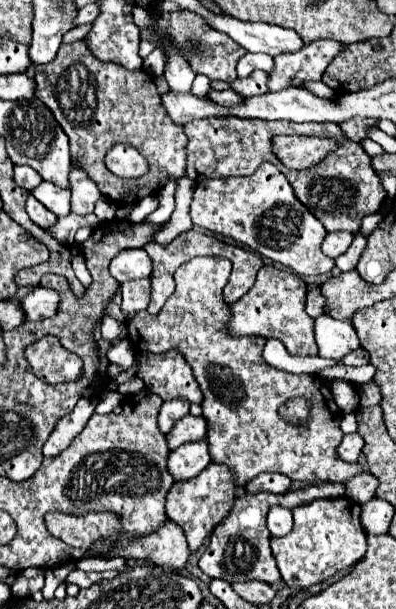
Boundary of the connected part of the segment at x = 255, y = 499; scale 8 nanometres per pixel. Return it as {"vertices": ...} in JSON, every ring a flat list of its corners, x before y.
{"vertices":[[319,484,319,486,307,486,295,492,285,492,285,494,273,494,273,492,257,492,257,494,241,494,235,498,235,504,229,512,229,516,213,530,209,548,199,560,199,568,209,576,209,578,221,578,225,582,243,582,243,580,261,580,267,584,277,584,281,580,277,562,273,560,273,552,269,546,269,530,265,526,265,518,269,508,273,506,283,506,293,510,295,506,309,504,317,498,341,498,345,496,345,486,343,484]]}

